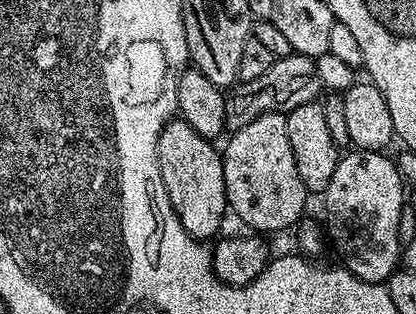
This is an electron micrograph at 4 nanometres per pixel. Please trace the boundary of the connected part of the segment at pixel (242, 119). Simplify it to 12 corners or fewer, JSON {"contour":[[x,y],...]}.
{"contour":[[290,53],[226,94],[226,130],[319,96],[315,59]]}

